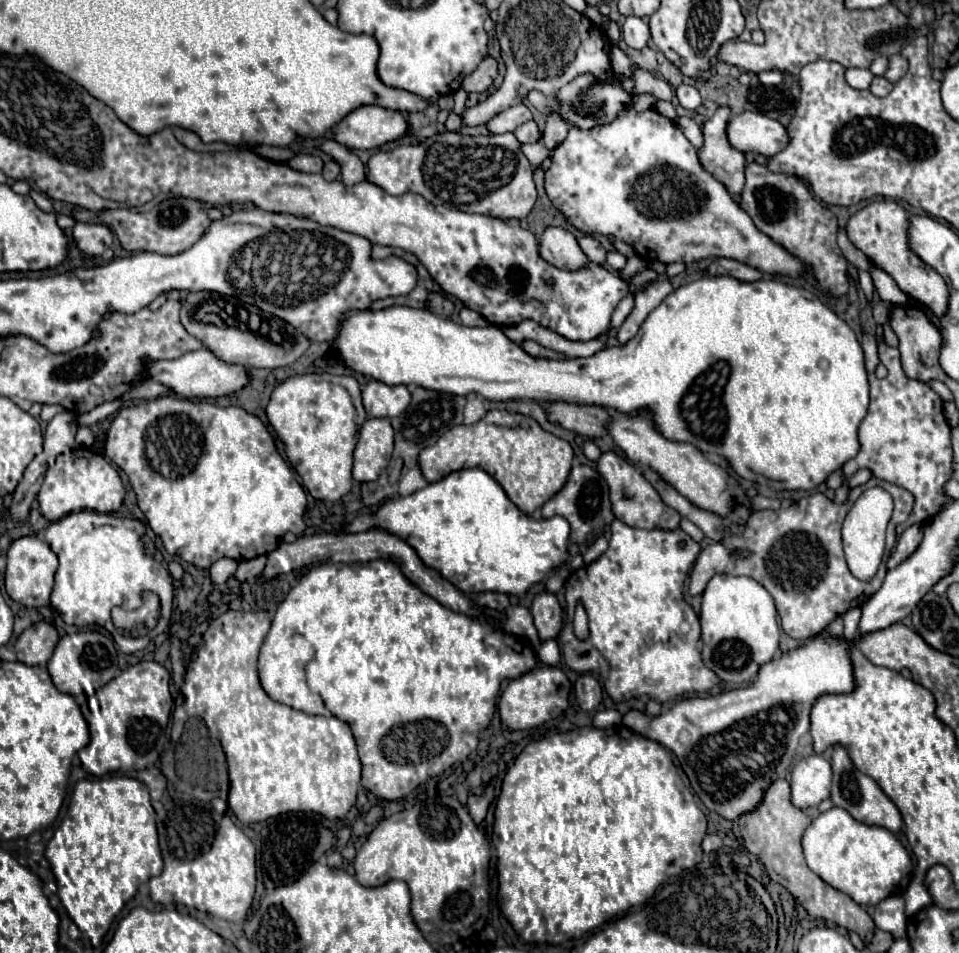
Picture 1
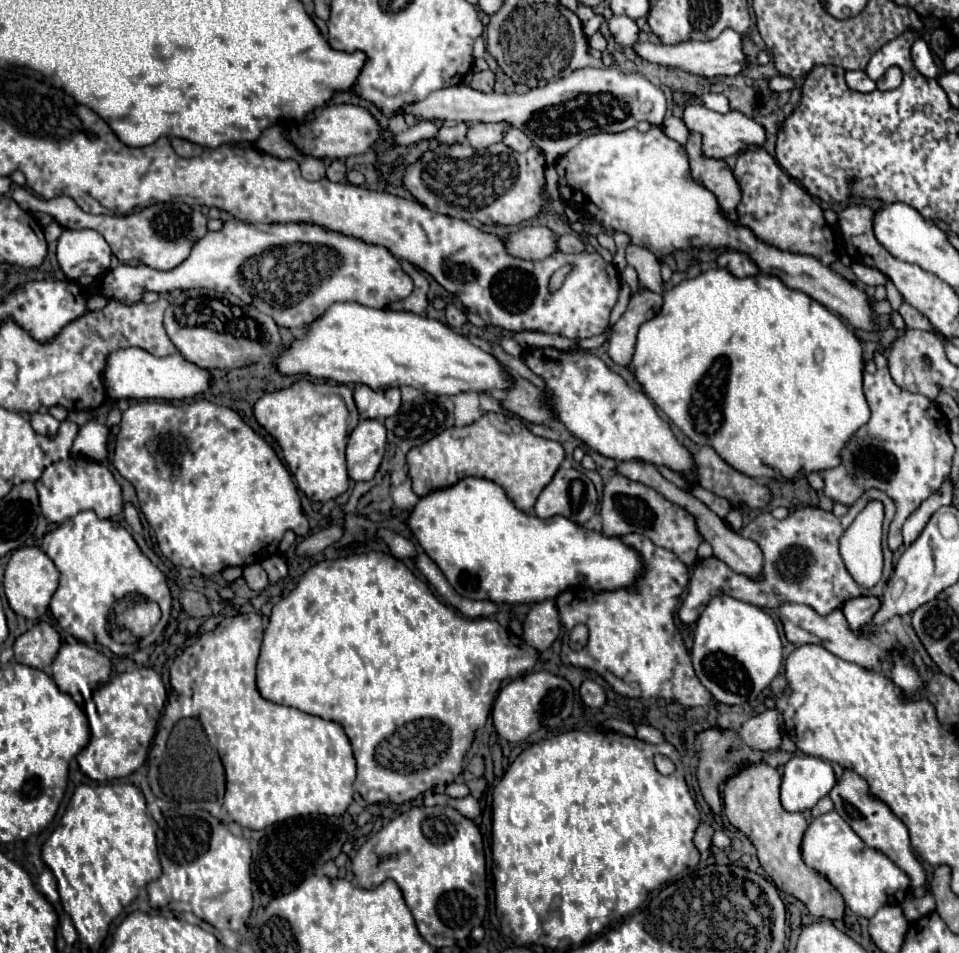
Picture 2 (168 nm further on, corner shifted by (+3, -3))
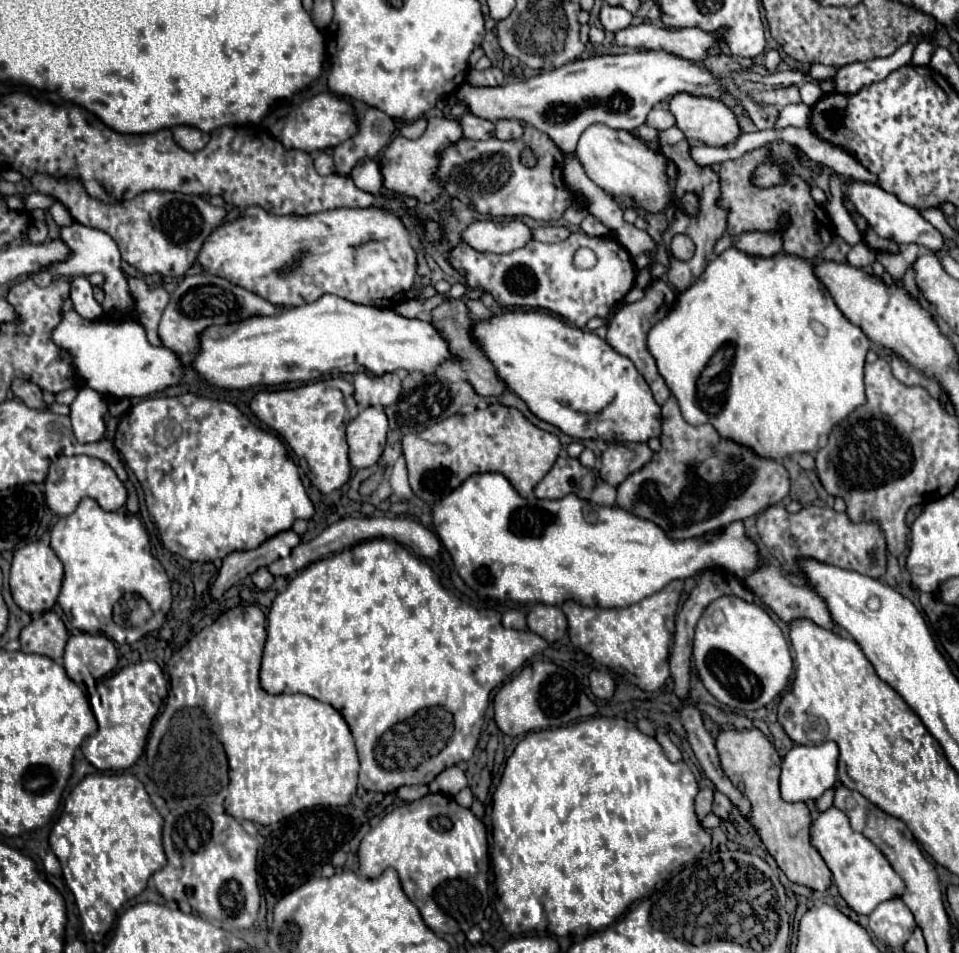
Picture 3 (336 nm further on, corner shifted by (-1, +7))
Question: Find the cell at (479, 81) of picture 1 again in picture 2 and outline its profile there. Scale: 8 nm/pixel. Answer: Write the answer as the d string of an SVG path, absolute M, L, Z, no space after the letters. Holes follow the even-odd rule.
M492 71L474 73L474 79L472 79L470 87L472 89L478 89L478 91L484 91L484 93L490 93L492 87L494 87L494 73Z

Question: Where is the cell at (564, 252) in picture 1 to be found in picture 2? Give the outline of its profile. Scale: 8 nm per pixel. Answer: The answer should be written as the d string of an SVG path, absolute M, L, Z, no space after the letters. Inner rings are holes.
M522 227L516 233L510 233L504 239L504 249L506 253L518 257L518 259L544 259L550 253L556 251L556 243L552 243L552 239L556 239L556 235L544 227Z

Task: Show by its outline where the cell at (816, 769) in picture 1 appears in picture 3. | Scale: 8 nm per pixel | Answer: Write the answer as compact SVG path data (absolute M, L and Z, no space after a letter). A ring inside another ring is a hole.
M826 741L822 745L794 745L782 761L780 791L784 801L818 799L826 789L834 787L838 775L838 745Z

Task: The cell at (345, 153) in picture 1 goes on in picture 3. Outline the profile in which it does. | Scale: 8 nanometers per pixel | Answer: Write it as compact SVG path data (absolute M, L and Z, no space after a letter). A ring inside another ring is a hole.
M362 161L360 165L356 165L356 169L352 169L350 177L364 191L370 191L370 193L382 191L382 173L378 163L374 161Z

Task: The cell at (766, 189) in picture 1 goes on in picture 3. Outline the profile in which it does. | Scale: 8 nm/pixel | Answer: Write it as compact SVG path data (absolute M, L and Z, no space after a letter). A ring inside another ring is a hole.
M758 147L754 151L744 153L740 159L734 161L724 161L720 165L720 185L722 185L722 199L720 205L724 209L730 211L728 215L728 235L740 235L746 231L764 231L764 233L774 233L778 229L778 221L782 219L782 215L788 215L788 225L782 231L782 245L784 251L790 255L798 255L804 259L814 259L818 257L818 253L828 245L828 241L824 239L824 231L832 231L832 227L826 227L830 221L824 207L820 207L812 195L810 195L810 185L800 179L794 173L786 173L784 175L784 183L780 185L772 185L772 187L758 187L752 183L752 173L758 165L762 163L772 163L774 155L770 153L770 149Z

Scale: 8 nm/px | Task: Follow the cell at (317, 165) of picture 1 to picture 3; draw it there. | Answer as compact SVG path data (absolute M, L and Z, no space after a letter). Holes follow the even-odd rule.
M324 151L314 157L314 167L316 167L316 171L318 171L320 175L330 175L330 173L334 173L334 161L332 161L332 157L330 157L328 153L324 153Z

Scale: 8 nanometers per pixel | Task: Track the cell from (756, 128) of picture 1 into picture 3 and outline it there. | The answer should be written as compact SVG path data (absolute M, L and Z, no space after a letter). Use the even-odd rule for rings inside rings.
M676 93L670 101L670 111L674 113L676 125L684 131L692 147L726 147L728 143L734 143L740 135L738 117L722 101L716 101L712 97L692 97L690 93Z

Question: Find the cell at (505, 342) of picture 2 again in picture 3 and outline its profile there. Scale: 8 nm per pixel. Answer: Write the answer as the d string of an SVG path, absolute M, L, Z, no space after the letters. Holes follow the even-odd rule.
M469 300L466 305L470 309L470 314L474 319L484 321L490 319L492 316L491 311L480 300Z

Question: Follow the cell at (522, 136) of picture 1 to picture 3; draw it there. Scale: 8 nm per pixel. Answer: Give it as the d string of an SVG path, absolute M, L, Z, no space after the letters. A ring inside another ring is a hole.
M502 119L502 121L496 121L496 137L498 139L516 139L516 137L522 137L524 135L524 127L520 121L516 119Z

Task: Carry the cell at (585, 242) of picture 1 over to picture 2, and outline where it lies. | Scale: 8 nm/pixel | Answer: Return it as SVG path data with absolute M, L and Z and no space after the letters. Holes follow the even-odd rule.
M574 233L560 235L560 237L556 239L556 247L558 247L558 251L562 251L562 253L584 251L584 243L582 243L582 239L580 239L578 235L574 235Z

